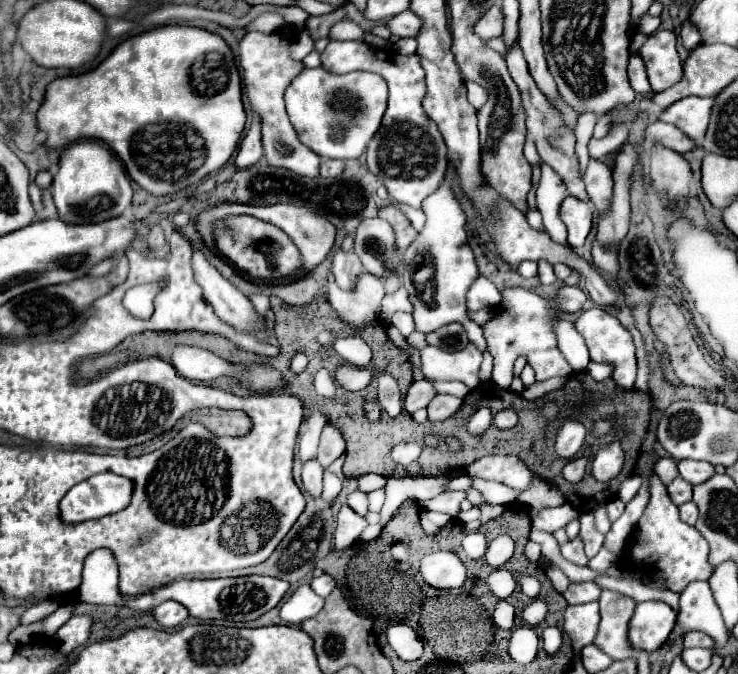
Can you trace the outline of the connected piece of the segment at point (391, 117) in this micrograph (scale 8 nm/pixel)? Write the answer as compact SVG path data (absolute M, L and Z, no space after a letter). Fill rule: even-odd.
M331 40L321 54L323 68L333 74L367 70L381 74L389 84L389 108L381 128L367 146L367 166L385 184L389 196L413 208L421 208L421 200L441 184L447 168L447 146L437 124L425 114L421 102L425 96L425 72L417 54L377 56L377 50L359 40Z

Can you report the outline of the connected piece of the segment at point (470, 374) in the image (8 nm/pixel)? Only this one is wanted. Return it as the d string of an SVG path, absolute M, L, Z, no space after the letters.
M469 344L459 352L445 352L437 346L421 350L421 370L431 380L459 380L473 390L479 384L477 372L481 366L481 352Z

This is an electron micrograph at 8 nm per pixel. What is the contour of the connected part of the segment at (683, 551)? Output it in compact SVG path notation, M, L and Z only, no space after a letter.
M653 474L650 480L649 504L639 520L639 538L633 536L627 544L627 550L621 558L621 564L641 564L659 568L665 572L667 588L681 592L693 580L707 580L713 574L713 566L709 564L709 544L703 536L689 524L679 518L679 508L671 502L667 494L667 486L659 476Z

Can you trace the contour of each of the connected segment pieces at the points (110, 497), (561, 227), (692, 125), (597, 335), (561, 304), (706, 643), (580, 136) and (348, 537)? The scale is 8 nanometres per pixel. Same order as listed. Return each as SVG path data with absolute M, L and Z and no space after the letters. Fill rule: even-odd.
M103 472L97 476L91 476L79 484L75 484L61 500L59 504L59 516L65 524L79 524L85 520L93 520L93 518L101 518L113 512L123 510L129 500L131 500L131 492L133 492L133 482L129 478L111 474L111 472Z
M547 164L541 166L541 182L537 188L537 208L543 212L543 222L553 242L565 244L565 224L559 218L559 206L565 200L565 184Z
M687 96L683 100L673 102L669 108L663 110L661 118L663 122L675 124L681 128L691 140L701 142L709 124L711 108L715 100L713 98L697 98L697 96Z
M595 306L589 310L583 310L581 316L575 322L577 332L585 338L591 360L593 362L603 362L603 364L611 364L613 366L613 382L623 388L623 390L631 390L635 384L635 376L637 376L637 362L635 362L635 346L631 340L631 334L619 324L617 318L613 318L611 314L607 314L603 308Z
M563 286L557 290L557 310L559 312L579 312L587 300L587 294L581 288Z
M687 632L683 636L685 648L713 648L715 642L711 636L705 636L703 632Z
M583 112L579 116L577 128L575 128L575 138L577 138L577 158L579 158L579 168L581 172L585 172L587 162L589 162L589 154L587 154L587 142L593 136L593 128L597 124L597 114L595 112Z
M347 504L341 506L337 512L337 530L335 530L335 542L331 550L339 552L339 550L349 548L359 538L365 526L367 526L365 518L355 514Z

